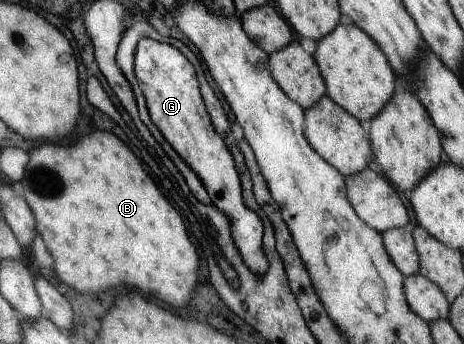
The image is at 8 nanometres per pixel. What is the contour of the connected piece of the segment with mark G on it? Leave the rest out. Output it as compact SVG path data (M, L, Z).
M141 38L135 53L134 73L145 95L151 120L171 144L172 154L181 156L197 173L212 198L212 204L231 218L232 236L245 264L254 273L264 275L270 267L262 244L265 225L262 217L243 200L241 174L229 146L214 129L214 123L202 99L194 64L174 46Z

